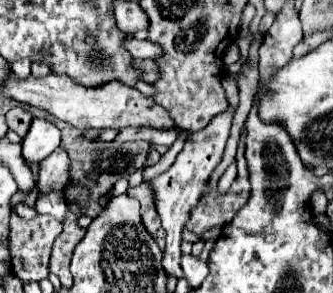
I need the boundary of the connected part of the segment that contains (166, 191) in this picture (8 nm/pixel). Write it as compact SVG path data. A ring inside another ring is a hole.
M229 105L227 111L223 111L221 115L215 115L207 127L203 127L197 133L191 133L189 141L185 143L183 151L177 155L175 163L165 173L161 173L159 177L149 181L153 191L155 191L157 213L161 217L163 229L167 231L167 247L163 251L163 267L169 275L183 277L181 267L179 267L183 229L185 229L185 223L189 221L189 211L193 211L193 207L199 203L199 197L203 195L203 189L205 189L205 183L207 183L211 171L221 163L223 149L225 149L225 143L229 139L233 117L235 117L235 107Z

